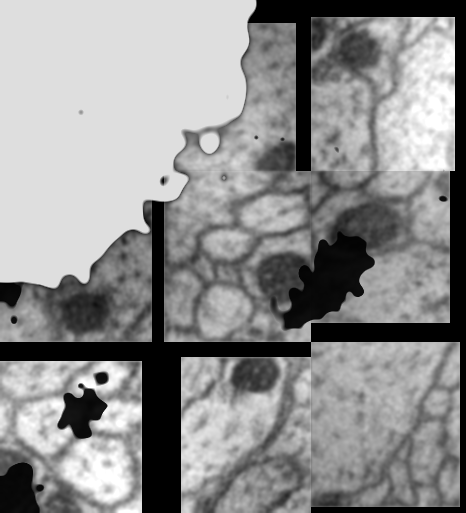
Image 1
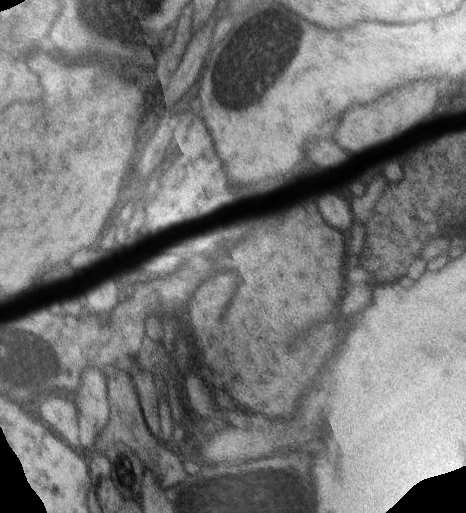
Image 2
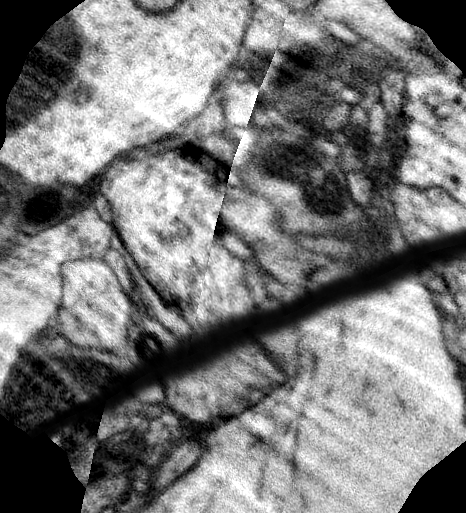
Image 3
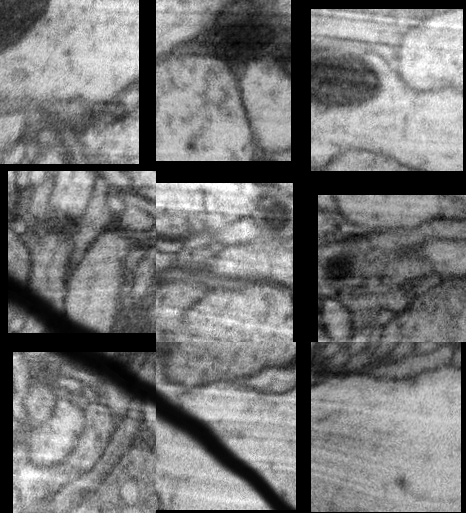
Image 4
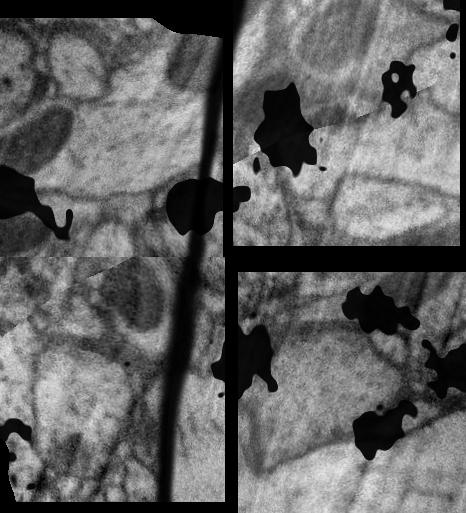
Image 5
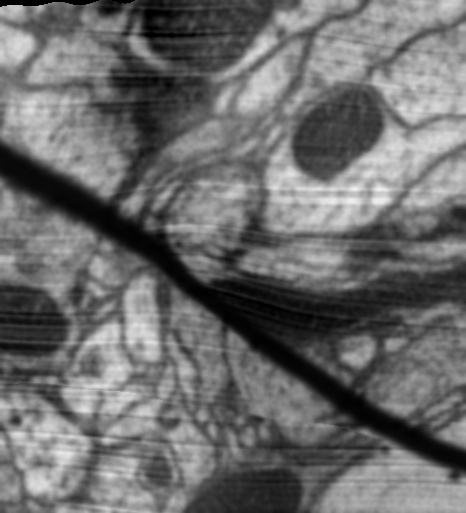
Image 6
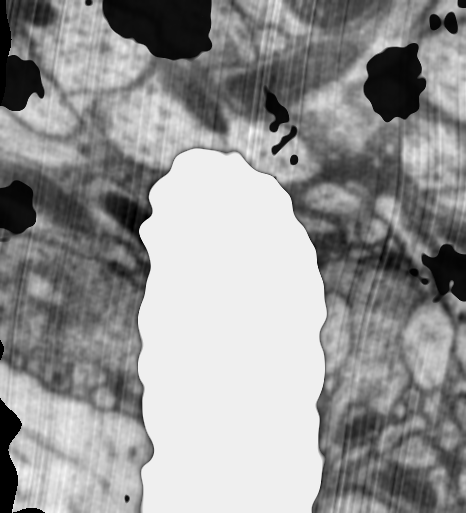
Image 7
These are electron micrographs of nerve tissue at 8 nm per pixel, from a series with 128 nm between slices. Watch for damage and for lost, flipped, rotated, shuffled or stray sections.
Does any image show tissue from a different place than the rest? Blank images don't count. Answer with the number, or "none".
1

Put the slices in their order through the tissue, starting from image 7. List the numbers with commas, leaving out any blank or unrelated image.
7, 6, 2, 4, 5, 3

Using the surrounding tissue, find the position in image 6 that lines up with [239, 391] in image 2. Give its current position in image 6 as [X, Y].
[250, 395]

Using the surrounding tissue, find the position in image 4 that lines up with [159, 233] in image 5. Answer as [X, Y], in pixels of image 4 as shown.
[114, 134]

